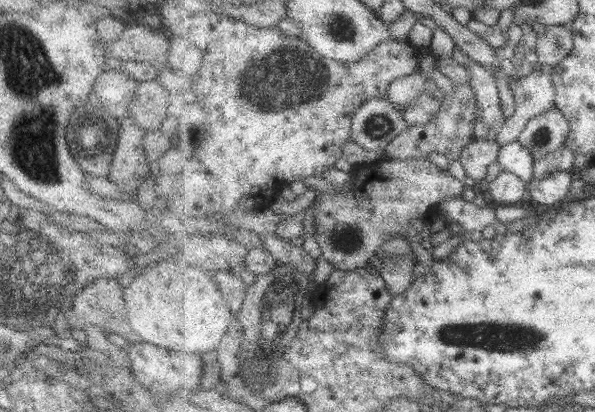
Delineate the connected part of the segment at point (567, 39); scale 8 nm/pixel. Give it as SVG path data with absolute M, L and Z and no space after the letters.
M554 25L538 35L535 52L539 58L538 64L558 67L562 61L570 57L575 46L575 39L570 26Z

